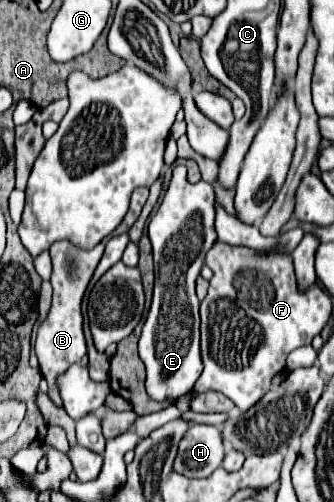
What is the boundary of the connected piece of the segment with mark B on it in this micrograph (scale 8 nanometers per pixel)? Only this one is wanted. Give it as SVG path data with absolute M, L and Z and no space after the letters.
M55 242L51 252L53 272L51 272L51 284L53 284L53 302L51 310L45 318L45 322L37 330L35 340L35 354L39 360L39 368L45 376L45 380L55 388L53 376L65 372L71 364L79 362L85 354L85 338L83 338L83 318L81 318L81 298L87 290L87 284L93 276L93 270L97 262L101 260L101 254L105 250L105 242L99 242L93 250L77 250L75 246L69 246L69 242Z

